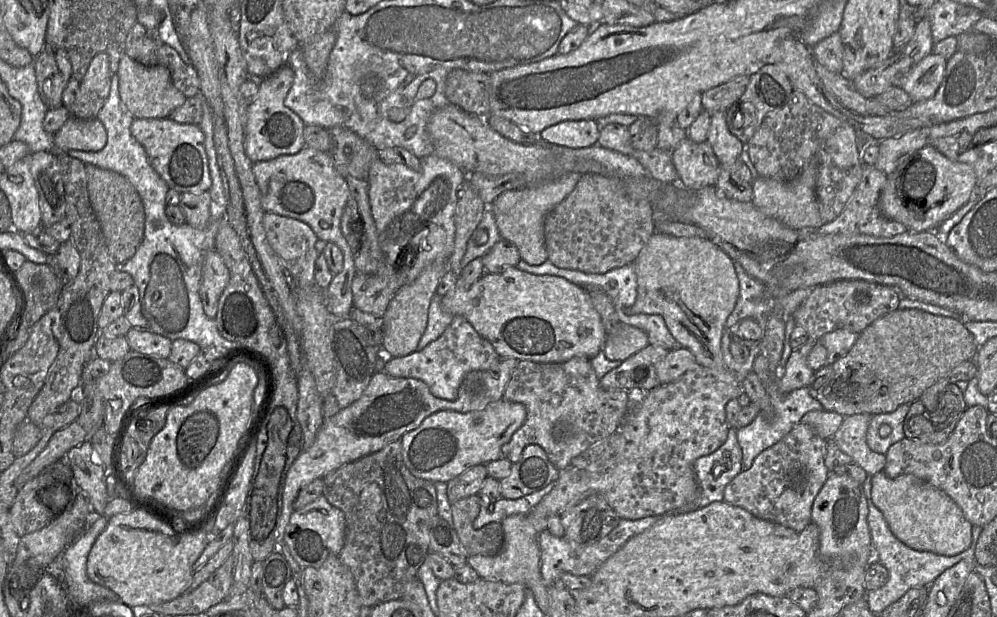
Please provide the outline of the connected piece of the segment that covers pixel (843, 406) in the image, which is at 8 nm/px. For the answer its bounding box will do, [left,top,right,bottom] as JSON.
[809,309,979,417]

